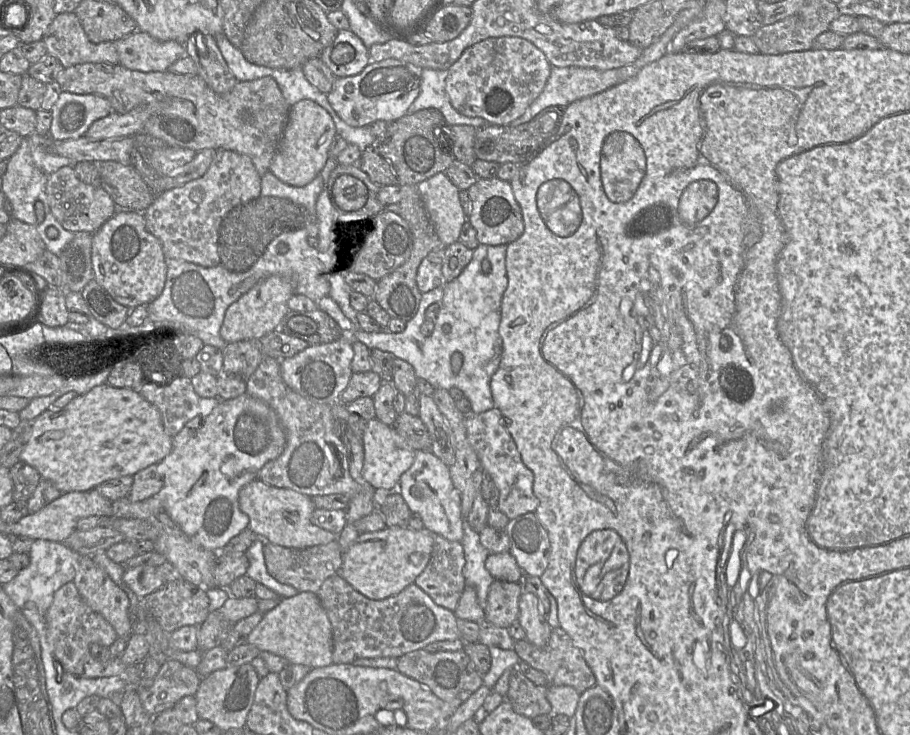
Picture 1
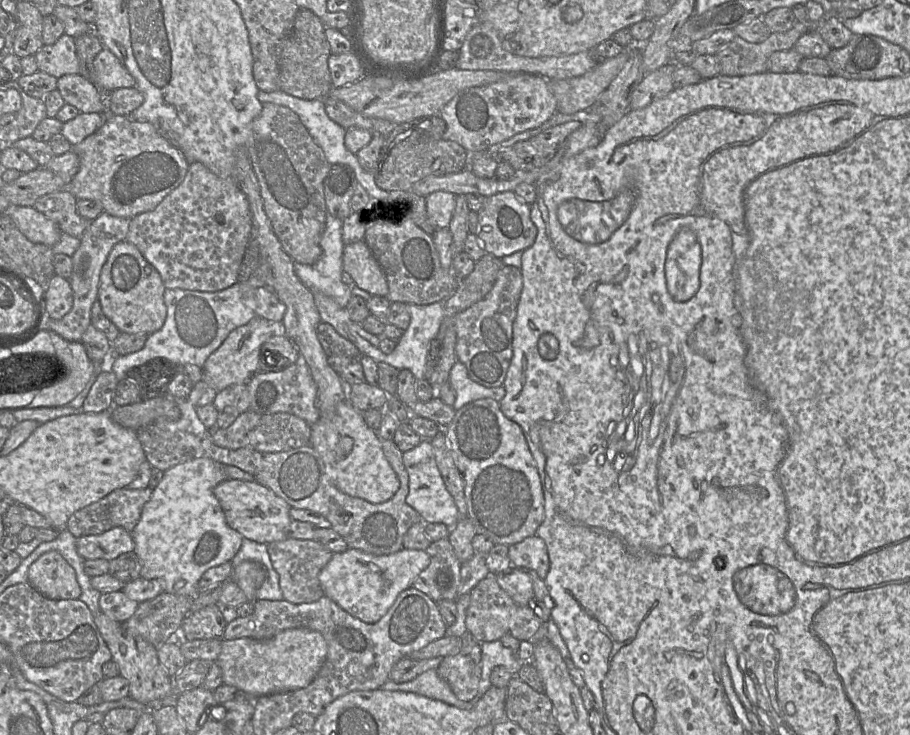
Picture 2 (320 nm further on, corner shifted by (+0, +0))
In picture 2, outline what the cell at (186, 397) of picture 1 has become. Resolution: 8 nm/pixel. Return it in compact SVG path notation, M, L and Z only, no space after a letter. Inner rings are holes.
M188 398L174 400L181 411L178 420L161 417L137 430L137 436L142 444L146 460L152 467L164 472L189 460L210 458L221 464L235 466L253 476L262 470L263 453L250 447L231 450L215 445L211 437L212 432L201 422L197 416L196 408L189 402Z

